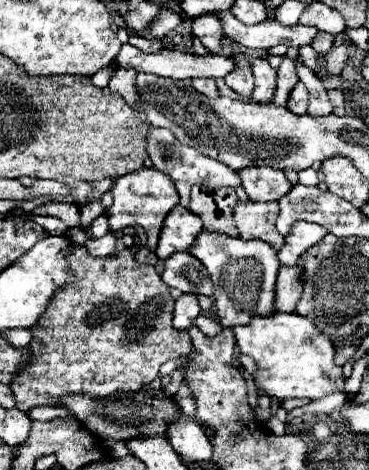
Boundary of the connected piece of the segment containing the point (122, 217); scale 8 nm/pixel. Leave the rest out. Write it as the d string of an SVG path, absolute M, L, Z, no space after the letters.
M140 168L136 172L130 172L130 174L118 178L112 186L112 194L114 194L114 202L112 202L110 210L106 212L110 230L122 231L127 226L136 223L144 228L144 232L148 236L146 248L150 252L154 252L166 214L178 204L178 192L176 192L172 180L166 174L158 172L156 168Z

